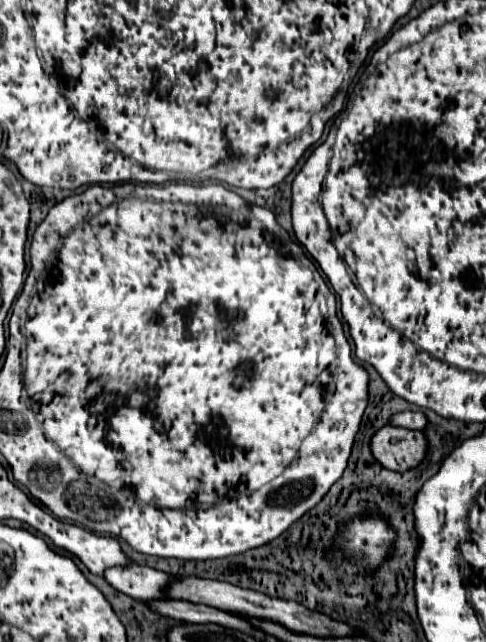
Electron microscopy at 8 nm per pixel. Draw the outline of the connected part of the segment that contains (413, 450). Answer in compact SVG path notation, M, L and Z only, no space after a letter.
M383 426L371 440L371 452L389 470L405 472L421 464L427 454L427 438L419 430Z

